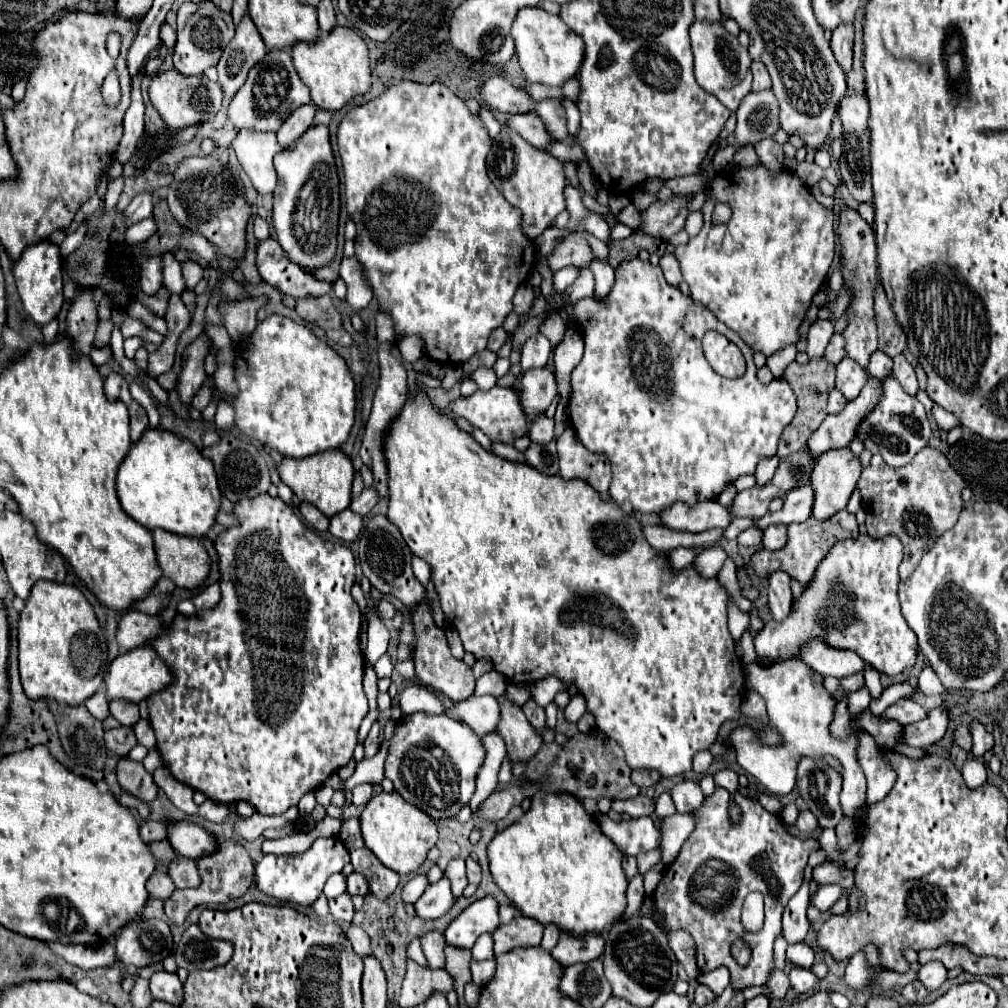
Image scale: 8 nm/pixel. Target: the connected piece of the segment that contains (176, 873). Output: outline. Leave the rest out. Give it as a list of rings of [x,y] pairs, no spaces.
[[[176,857],[168,867],[168,877],[174,881],[176,889],[188,889],[196,887],[200,883],[200,875],[196,869],[196,861]]]

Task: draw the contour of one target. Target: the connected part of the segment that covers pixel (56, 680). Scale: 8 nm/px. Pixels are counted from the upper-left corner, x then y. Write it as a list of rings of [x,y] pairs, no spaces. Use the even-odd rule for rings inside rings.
[[[38,581],[34,583],[26,607],[18,621],[18,667],[28,699],[52,697],[64,705],[82,705],[102,683],[106,671],[106,651],[100,643],[102,627],[76,585]]]

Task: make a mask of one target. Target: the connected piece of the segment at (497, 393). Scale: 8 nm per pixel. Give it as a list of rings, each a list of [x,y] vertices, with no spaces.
[[[494,387],[490,391],[476,391],[472,397],[462,397],[456,403],[452,403],[444,413],[456,415],[456,417],[466,417],[472,425],[480,427],[490,439],[502,441],[502,443],[514,443],[516,439],[524,437],[528,433],[528,419],[522,409],[522,395],[518,389],[504,389],[504,387]]]

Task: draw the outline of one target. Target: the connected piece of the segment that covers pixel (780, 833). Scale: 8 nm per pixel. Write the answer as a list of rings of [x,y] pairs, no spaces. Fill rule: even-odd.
[[[722,787],[710,797],[704,797],[698,811],[692,813],[696,827],[682,845],[676,861],[664,869],[664,875],[654,891],[654,921],[664,935],[684,929],[696,943],[698,969],[710,973],[718,967],[728,967],[732,985],[744,989],[748,985],[762,985],[772,971],[772,943],[782,931],[782,911],[796,895],[804,881],[804,867],[812,851],[818,849],[816,839],[800,839],[790,835],[782,821],[766,811],[758,801],[742,793],[728,793]],[[730,799],[742,809],[742,823],[732,827],[728,821]],[[760,891],[766,905],[766,923],[760,933],[744,931],[740,923],[742,903],[748,893]],[[742,939],[750,947],[750,963],[738,965],[732,959],[732,943]]]

